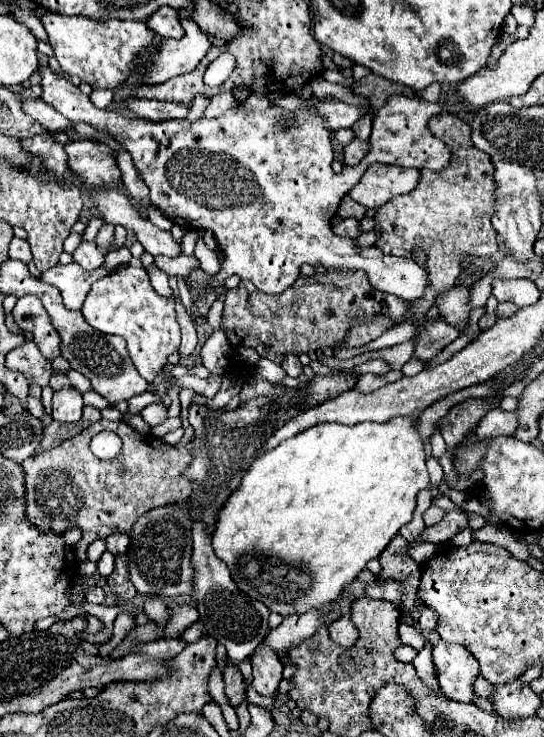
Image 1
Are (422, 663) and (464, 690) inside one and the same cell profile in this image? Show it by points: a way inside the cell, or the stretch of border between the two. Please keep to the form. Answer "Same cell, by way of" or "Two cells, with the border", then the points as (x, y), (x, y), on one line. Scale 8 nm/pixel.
Two cells, with the border (431, 642), (435, 672), (438, 681), (440, 682), (441, 692)

